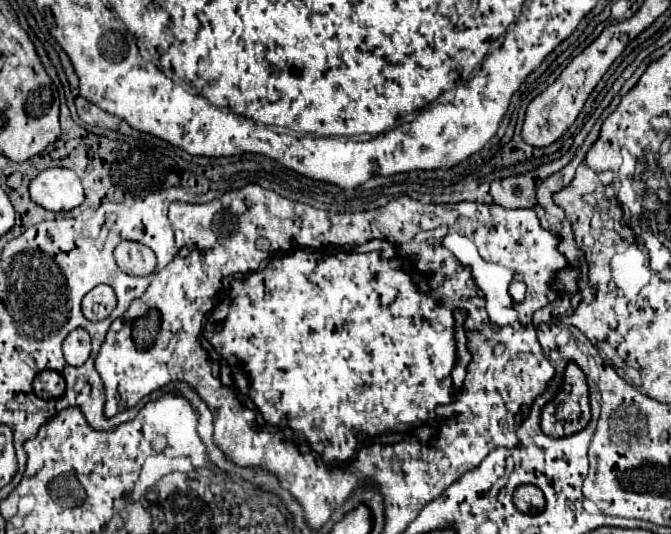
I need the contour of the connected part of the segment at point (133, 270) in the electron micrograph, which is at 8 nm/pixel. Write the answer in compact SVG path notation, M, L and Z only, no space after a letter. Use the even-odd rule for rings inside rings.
M121 242L115 248L115 260L117 266L131 276L147 276L155 270L155 254L151 248L139 244L139 242Z

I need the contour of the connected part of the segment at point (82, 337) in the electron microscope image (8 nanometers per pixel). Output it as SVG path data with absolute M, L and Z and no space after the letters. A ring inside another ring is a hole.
M81 328L73 330L65 342L63 342L63 356L67 360L67 364L71 366L81 366L85 364L85 360L89 358L91 354L91 340L89 340L89 334Z

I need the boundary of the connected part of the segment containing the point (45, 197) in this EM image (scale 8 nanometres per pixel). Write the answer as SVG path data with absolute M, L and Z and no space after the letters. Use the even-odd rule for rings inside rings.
M47 168L29 184L31 200L49 212L69 212L83 204L83 186L69 168Z

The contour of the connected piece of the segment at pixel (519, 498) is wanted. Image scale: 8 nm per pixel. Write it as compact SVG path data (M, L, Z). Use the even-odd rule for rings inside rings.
M521 484L513 494L513 504L525 514L539 514L545 506L545 496L537 486Z

